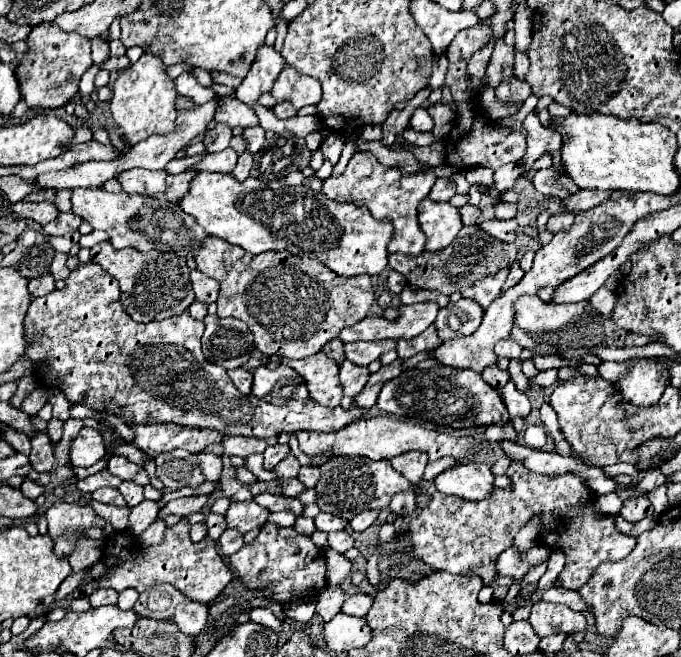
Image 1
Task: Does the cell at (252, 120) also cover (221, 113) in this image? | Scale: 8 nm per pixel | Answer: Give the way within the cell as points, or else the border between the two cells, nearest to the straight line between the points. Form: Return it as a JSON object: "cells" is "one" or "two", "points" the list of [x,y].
{"cells":"one","points":[[236,115]]}

